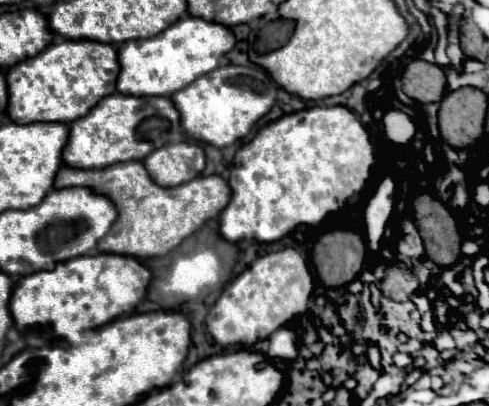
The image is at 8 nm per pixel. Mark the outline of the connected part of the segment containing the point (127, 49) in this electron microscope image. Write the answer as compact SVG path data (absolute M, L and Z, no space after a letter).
M183 16L161 34L145 40L129 40L119 46L121 74L117 90L133 96L171 96L199 76L215 70L219 58L235 48L231 28L195 16Z

